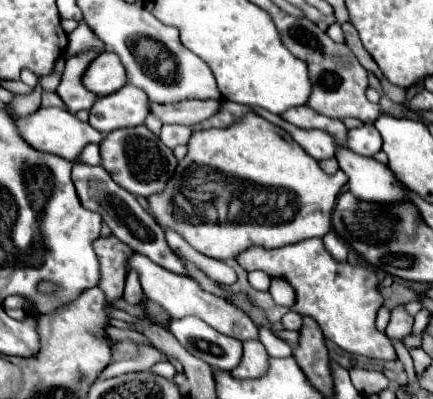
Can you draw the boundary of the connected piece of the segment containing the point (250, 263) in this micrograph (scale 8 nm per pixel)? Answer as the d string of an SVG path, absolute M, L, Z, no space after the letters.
M312 238L298 244L266 250L266 248L248 248L242 252L236 262L244 270L264 270L268 276L286 278L296 290L296 304L292 306L298 314L312 316L322 328L324 338L338 344L342 350L352 354L362 354L368 358L394 360L396 352L392 342L384 332L378 332L374 326L376 312L382 306L382 296L378 292L378 278L372 270L362 266L352 266L348 262L336 262L326 250L322 240Z

